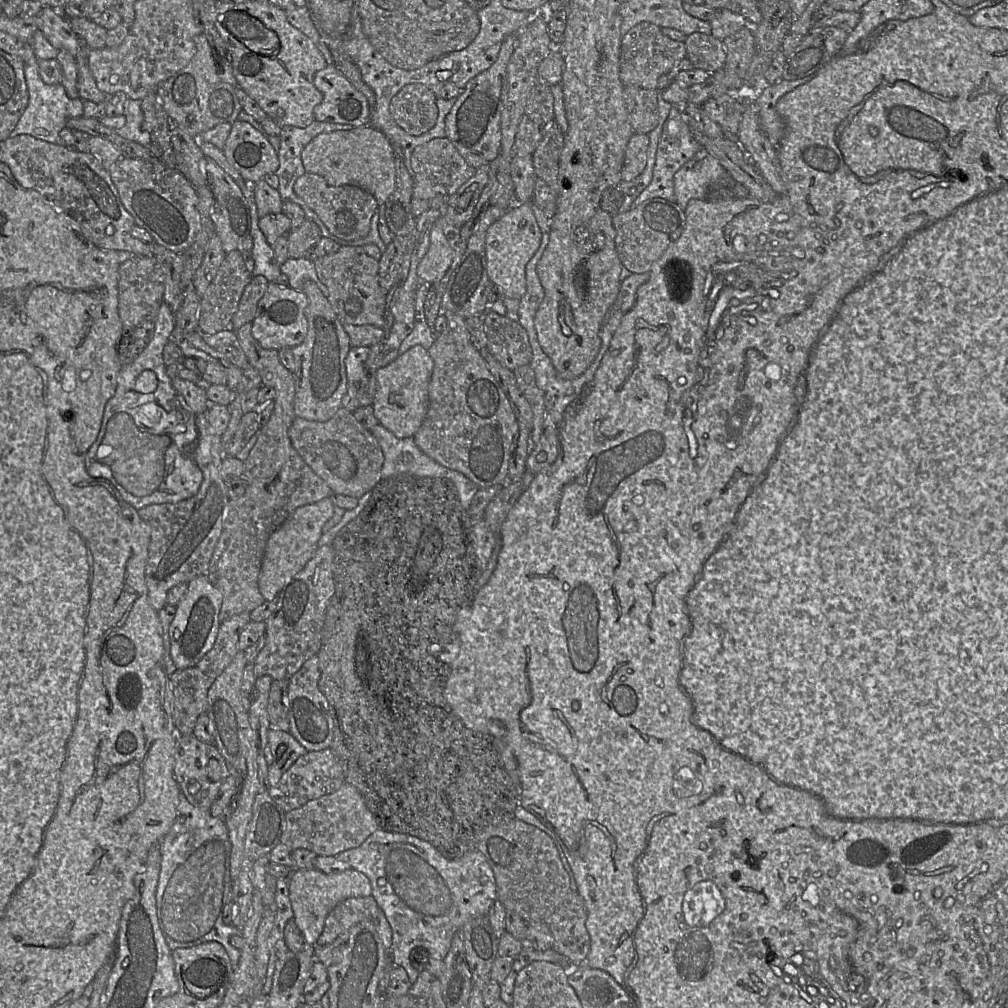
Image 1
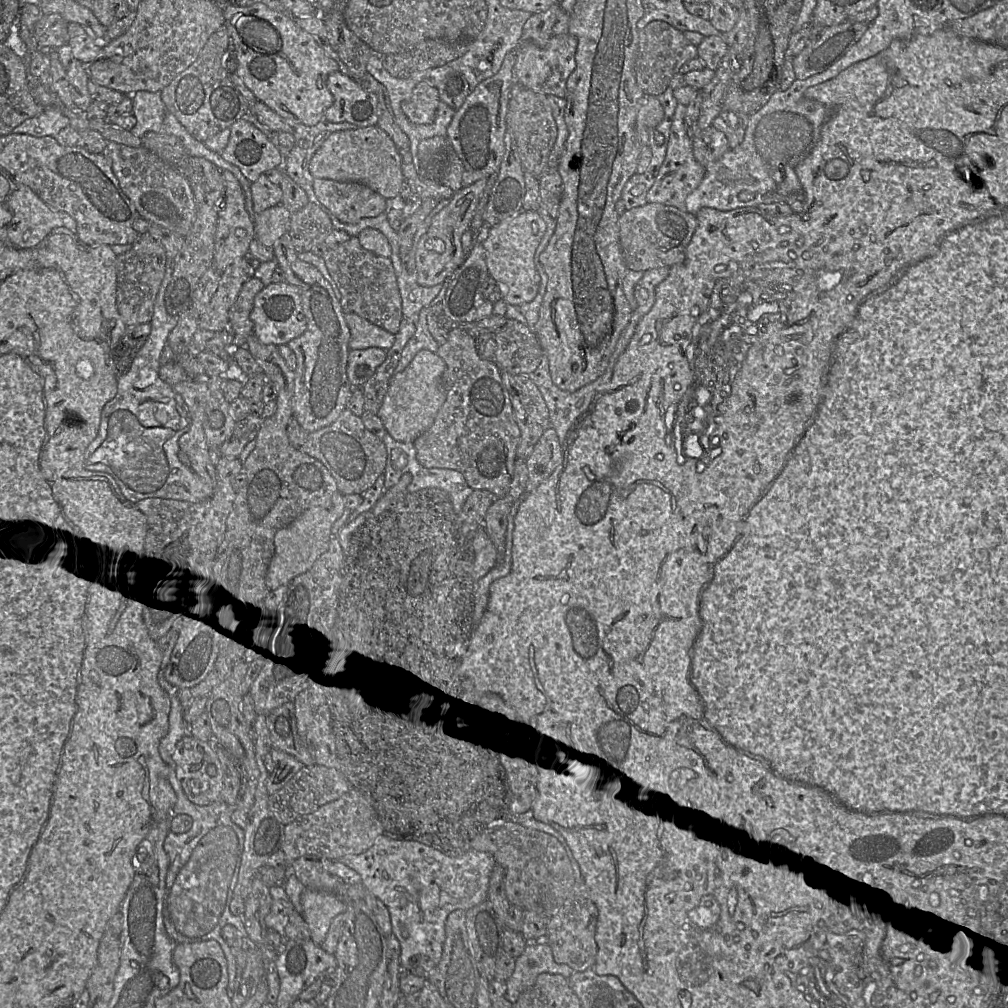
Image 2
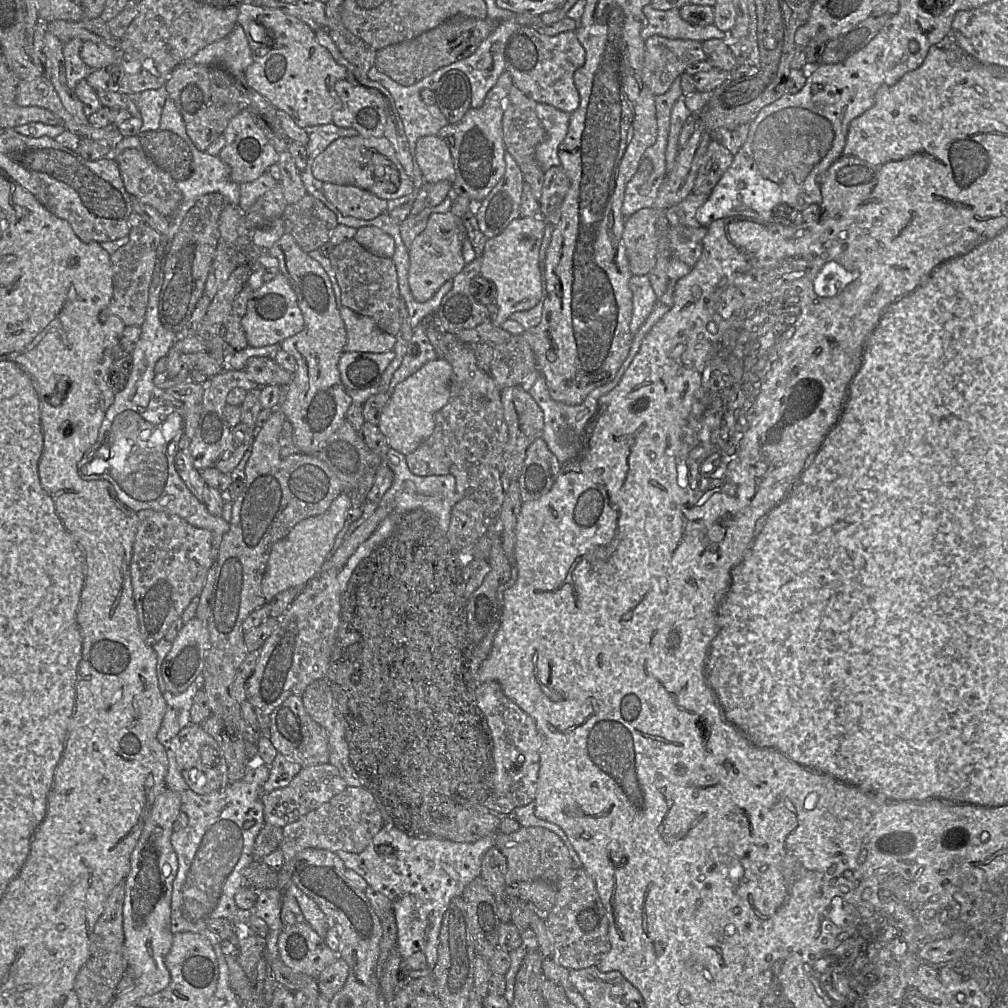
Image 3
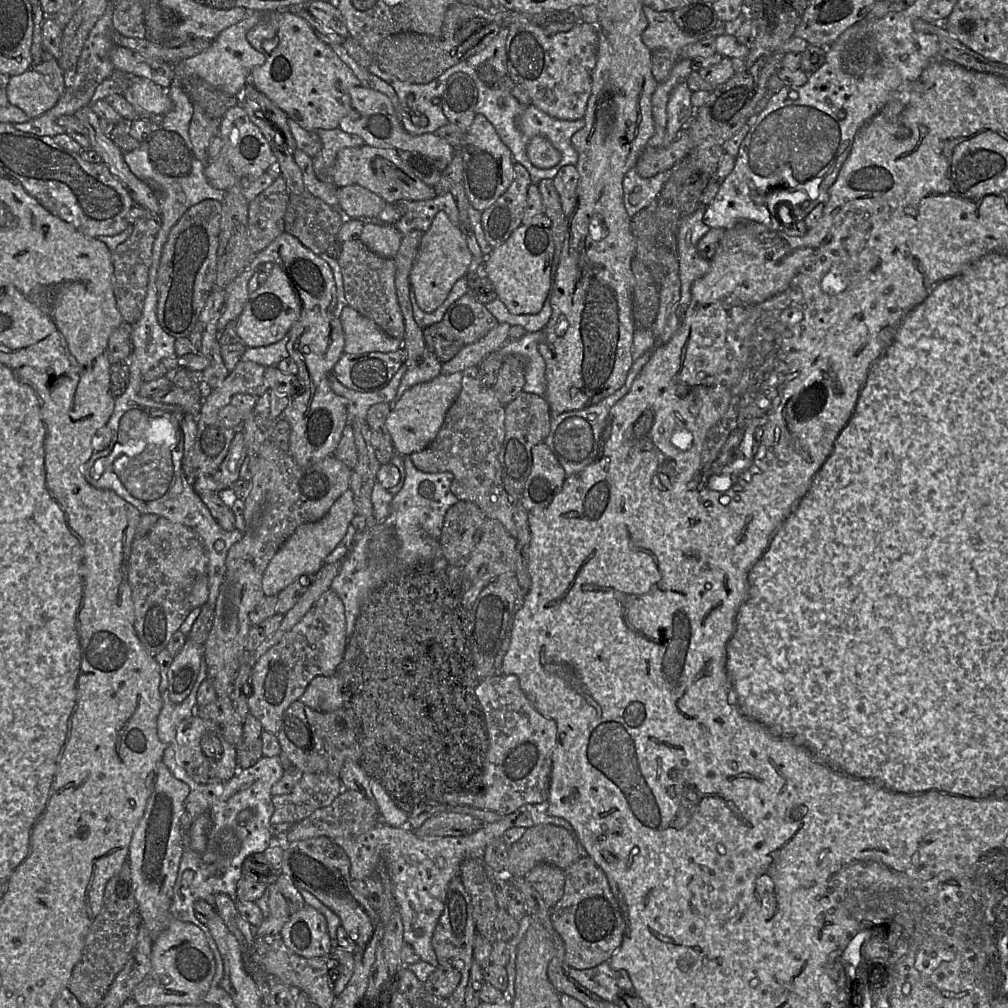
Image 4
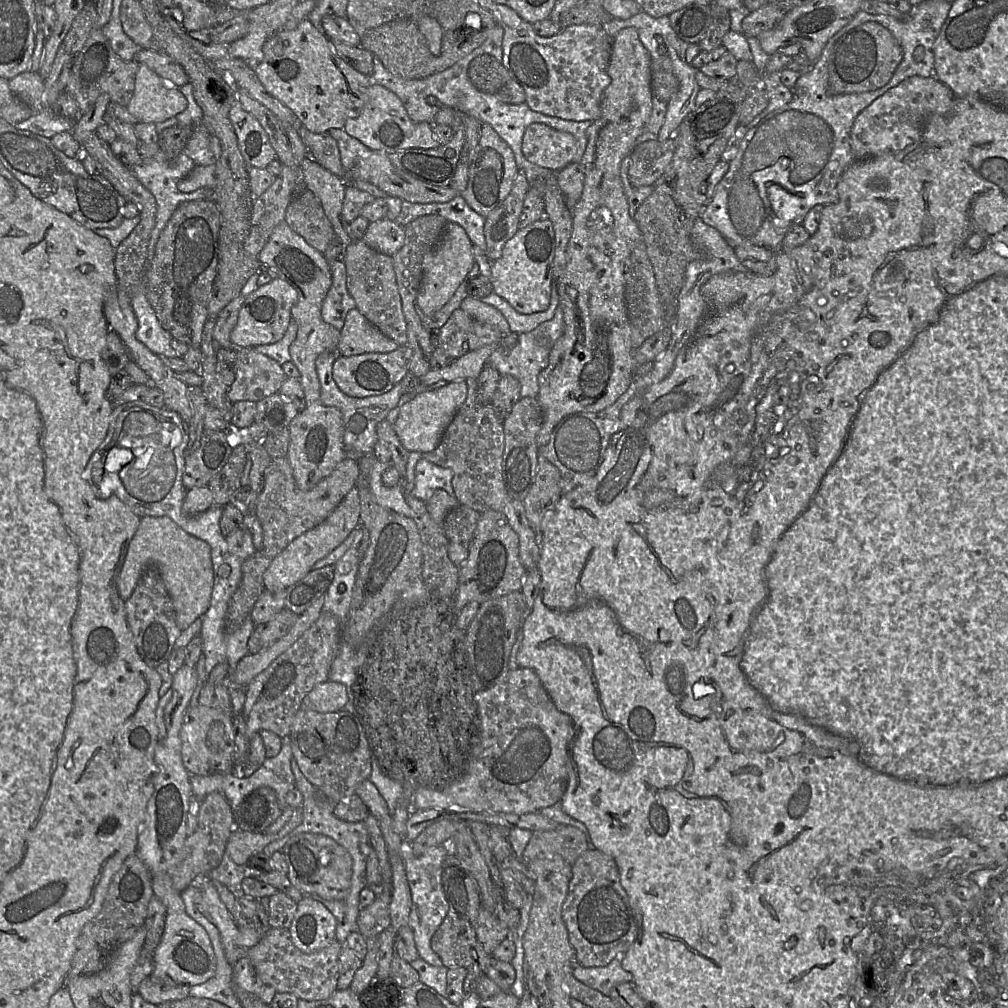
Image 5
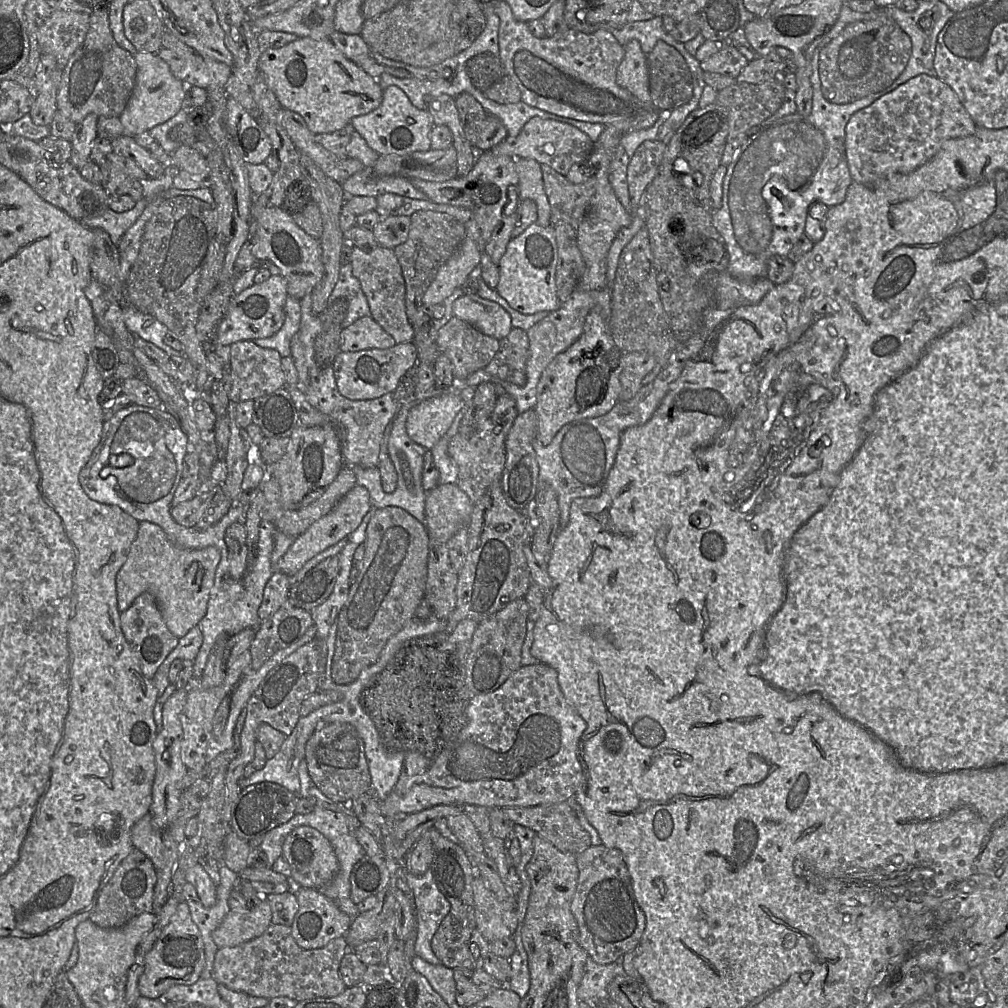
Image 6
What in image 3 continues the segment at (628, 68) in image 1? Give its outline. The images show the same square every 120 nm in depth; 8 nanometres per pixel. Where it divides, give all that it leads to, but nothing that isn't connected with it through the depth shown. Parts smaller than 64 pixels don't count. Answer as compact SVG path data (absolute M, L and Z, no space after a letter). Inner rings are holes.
M653 35L645 40L642 77L646 86L655 96L667 92L674 80L685 73L691 63L708 59L702 42L689 39L670 39L659 35Z

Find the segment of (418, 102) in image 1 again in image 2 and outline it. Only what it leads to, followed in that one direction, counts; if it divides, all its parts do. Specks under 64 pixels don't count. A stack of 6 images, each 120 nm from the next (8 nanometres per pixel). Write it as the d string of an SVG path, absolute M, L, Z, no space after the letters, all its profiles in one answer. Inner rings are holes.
M420 82L414 87L410 98L402 102L401 109L411 123L431 124L435 120L439 101L437 88Z

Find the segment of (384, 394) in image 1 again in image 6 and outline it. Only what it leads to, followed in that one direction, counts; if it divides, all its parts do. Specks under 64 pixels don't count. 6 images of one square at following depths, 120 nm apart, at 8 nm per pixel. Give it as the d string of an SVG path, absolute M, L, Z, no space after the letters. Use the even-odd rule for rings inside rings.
M459 392L421 402L409 412L407 434L415 443L432 450L464 404Z

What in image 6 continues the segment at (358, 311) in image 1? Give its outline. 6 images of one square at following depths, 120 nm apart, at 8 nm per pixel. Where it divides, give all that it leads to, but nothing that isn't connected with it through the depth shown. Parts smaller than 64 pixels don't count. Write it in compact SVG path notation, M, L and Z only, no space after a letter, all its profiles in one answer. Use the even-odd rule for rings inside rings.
M378 246L371 251L363 251L353 247L350 264L367 298L370 316L394 338L396 344L413 342L414 328L408 321L405 307L405 280L394 250Z

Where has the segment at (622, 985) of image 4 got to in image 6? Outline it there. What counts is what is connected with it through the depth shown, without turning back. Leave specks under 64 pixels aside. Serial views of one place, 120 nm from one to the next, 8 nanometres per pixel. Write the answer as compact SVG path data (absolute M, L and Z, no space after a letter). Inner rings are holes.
M587 956L584 974L577 990L578 999L592 1004L607 1002L606 987L614 977L620 975L626 975L623 968L623 956L609 964L597 964Z

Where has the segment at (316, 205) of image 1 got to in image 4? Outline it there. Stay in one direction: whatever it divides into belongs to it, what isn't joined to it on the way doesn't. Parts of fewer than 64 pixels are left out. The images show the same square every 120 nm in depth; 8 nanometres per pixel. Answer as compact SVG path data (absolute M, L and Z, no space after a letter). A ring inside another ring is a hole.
M360 185L340 187L337 196L339 207L352 219L377 218L387 203Z

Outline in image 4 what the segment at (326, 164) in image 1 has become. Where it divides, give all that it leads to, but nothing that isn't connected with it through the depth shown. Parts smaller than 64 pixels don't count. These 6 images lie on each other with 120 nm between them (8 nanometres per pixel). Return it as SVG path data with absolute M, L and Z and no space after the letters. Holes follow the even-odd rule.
M364 144L360 147L341 149L334 165L333 184L340 188L360 185L381 197L387 203L397 200L429 200L437 196L434 187L419 180L398 156L394 148L378 148Z

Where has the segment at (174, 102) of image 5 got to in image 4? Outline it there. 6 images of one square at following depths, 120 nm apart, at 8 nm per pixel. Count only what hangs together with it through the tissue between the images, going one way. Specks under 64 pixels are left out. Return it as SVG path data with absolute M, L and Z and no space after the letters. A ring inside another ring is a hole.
M131 77L131 84L124 96L132 105L141 108L150 116L165 115L173 107L167 91L143 77Z

